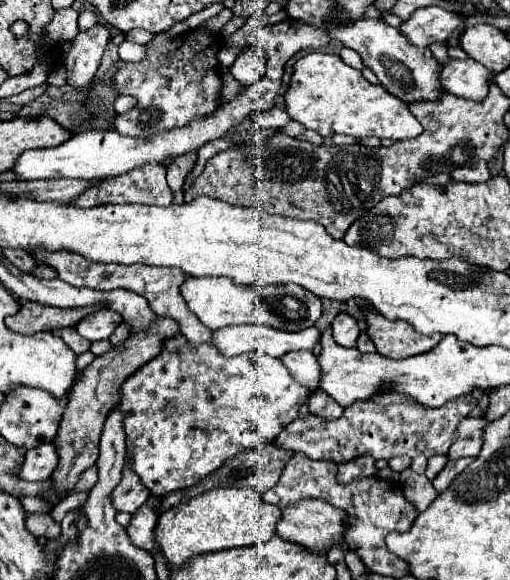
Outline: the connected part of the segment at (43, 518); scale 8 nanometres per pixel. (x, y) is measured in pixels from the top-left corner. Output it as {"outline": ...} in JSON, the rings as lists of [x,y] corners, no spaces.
{"outline":[[[27,514],[27,530],[35,536],[45,536],[47,540],[61,538],[61,526],[47,514]]]}

